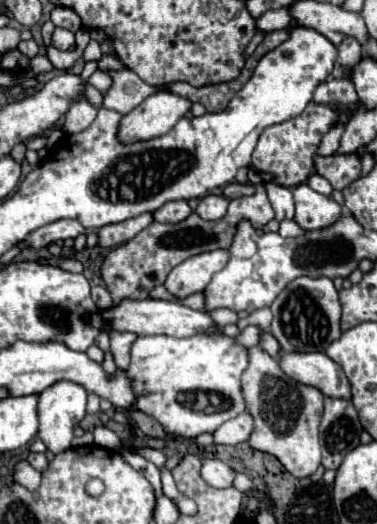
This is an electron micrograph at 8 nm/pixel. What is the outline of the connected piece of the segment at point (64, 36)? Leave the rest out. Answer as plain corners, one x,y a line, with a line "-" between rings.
54,28
52,32
52,46
58,50
68,50
74,44
74,34
66,28

